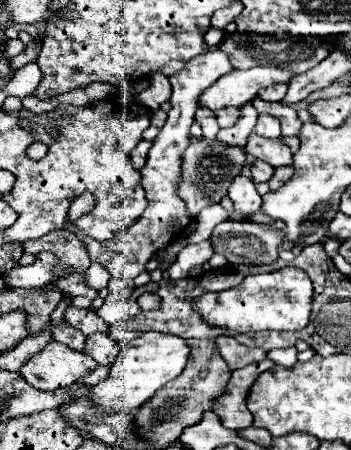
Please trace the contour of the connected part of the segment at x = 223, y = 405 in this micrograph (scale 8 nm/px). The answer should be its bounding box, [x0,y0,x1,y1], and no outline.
[214,358,274,430]

